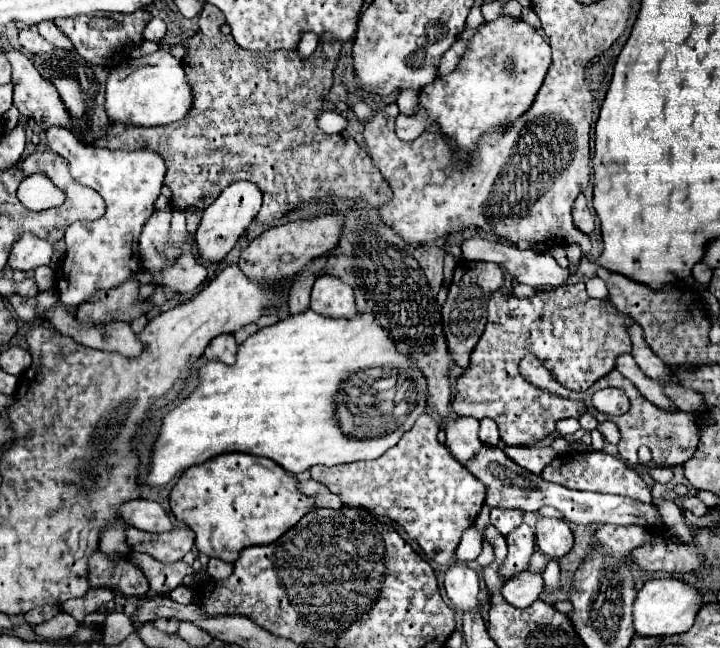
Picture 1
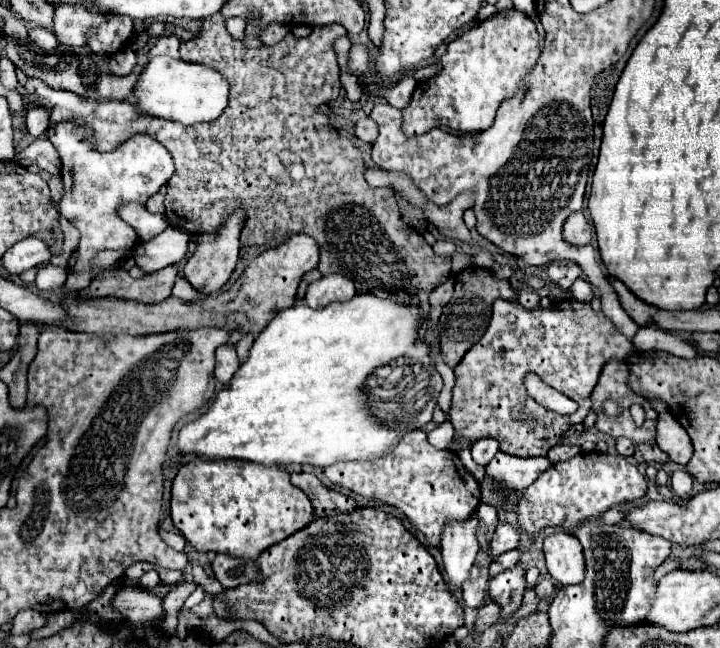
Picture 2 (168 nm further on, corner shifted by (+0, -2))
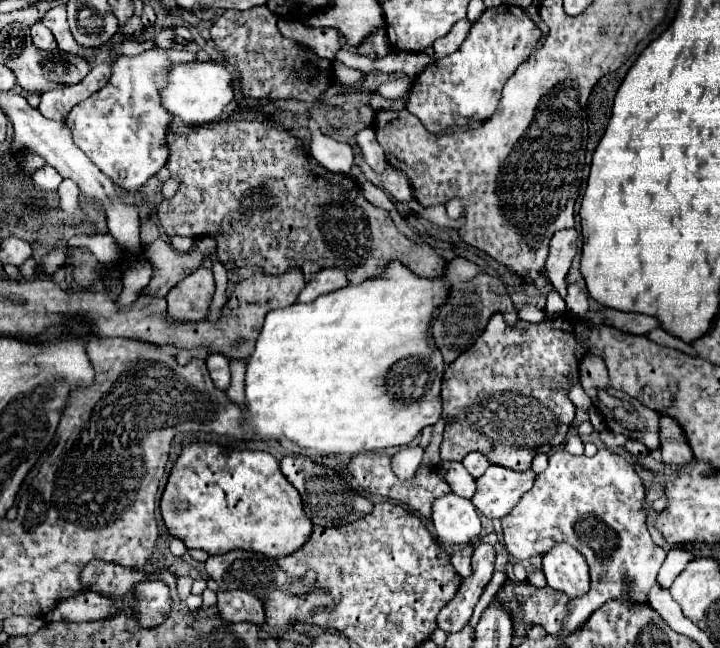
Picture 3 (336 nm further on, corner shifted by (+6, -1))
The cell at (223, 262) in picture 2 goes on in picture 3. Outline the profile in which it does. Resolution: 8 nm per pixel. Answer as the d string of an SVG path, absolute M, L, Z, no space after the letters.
M207 267L197 269L187 275L179 285L175 285L167 295L167 321L205 321L207 311L215 293L213 271Z

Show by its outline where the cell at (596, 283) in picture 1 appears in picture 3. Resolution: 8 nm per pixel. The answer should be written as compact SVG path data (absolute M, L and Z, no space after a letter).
M662 328L654 329L647 337L661 346L677 349L694 358L697 356L691 345L681 341L679 338L673 337Z

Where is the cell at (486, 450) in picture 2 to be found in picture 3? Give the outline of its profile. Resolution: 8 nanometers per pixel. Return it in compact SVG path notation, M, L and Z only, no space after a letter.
M469 453L461 463L473 479L479 479L485 473L485 469L491 465L483 453Z

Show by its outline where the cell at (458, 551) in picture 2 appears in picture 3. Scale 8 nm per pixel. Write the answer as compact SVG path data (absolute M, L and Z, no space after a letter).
M447 493L433 501L433 525L439 543L445 549L467 545L479 537L481 521L475 505L455 493Z

